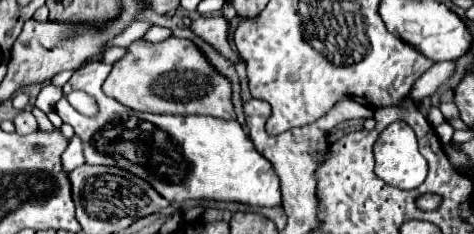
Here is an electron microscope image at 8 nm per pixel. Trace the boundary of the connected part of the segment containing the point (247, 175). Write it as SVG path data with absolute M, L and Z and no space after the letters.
M93 62L73 72L63 86L63 94L85 90L99 104L99 116L81 116L63 96L55 110L63 122L71 124L85 144L87 164L119 166L147 180L169 202L185 200L225 200L249 206L281 208L281 188L271 162L261 156L243 126L235 120L217 120L211 116L157 116L135 112L101 92L111 64Z

